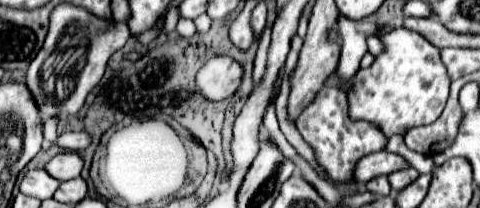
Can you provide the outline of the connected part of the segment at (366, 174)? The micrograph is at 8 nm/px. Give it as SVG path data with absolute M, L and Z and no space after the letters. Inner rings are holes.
M376 151L372 155L362 157L356 163L356 181L358 183L366 183L374 177L380 175L390 175L396 169L406 169L408 163L396 155L396 153L388 153L388 151Z

